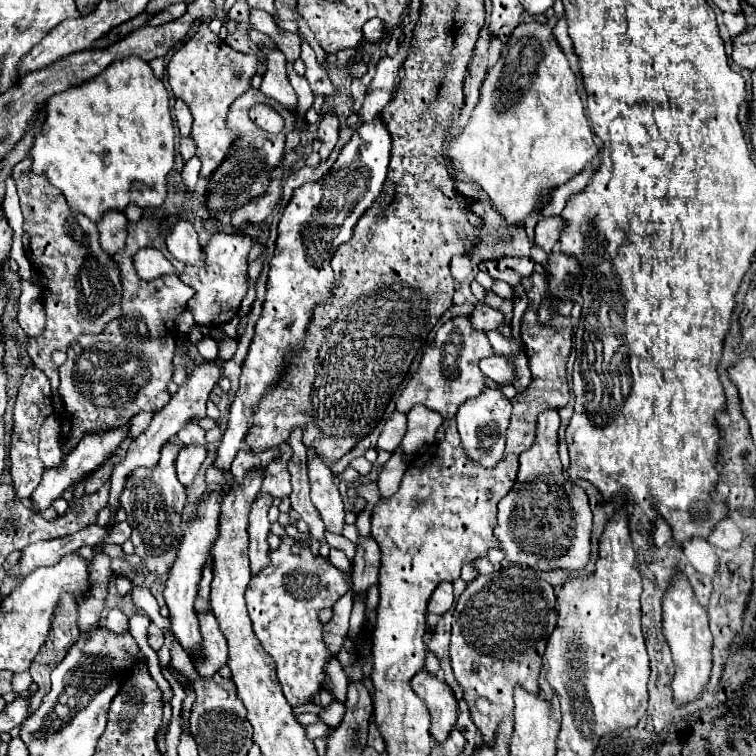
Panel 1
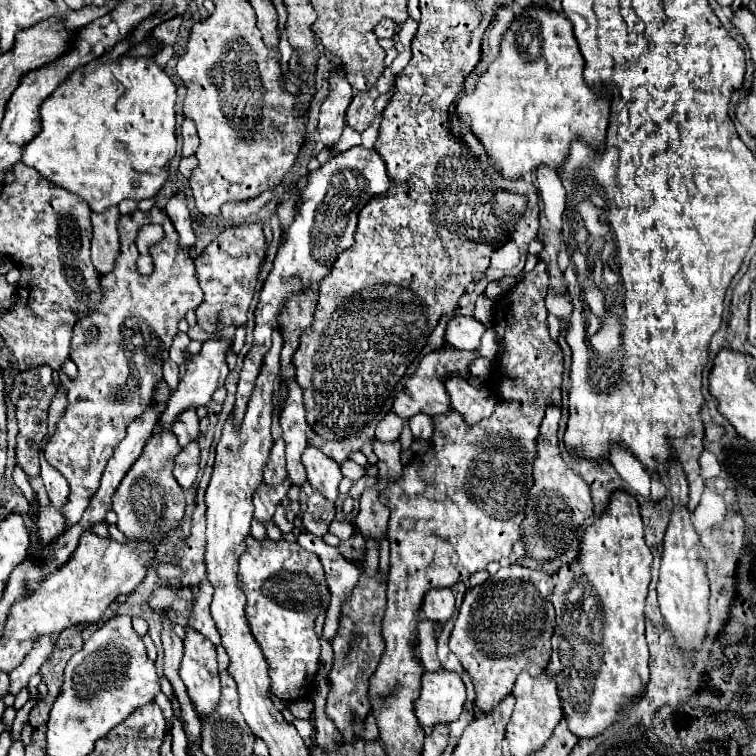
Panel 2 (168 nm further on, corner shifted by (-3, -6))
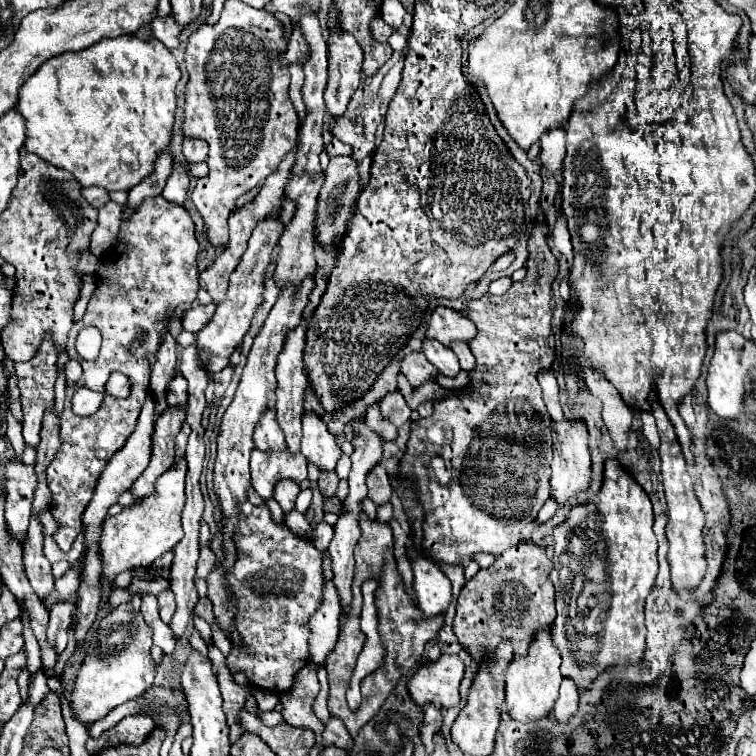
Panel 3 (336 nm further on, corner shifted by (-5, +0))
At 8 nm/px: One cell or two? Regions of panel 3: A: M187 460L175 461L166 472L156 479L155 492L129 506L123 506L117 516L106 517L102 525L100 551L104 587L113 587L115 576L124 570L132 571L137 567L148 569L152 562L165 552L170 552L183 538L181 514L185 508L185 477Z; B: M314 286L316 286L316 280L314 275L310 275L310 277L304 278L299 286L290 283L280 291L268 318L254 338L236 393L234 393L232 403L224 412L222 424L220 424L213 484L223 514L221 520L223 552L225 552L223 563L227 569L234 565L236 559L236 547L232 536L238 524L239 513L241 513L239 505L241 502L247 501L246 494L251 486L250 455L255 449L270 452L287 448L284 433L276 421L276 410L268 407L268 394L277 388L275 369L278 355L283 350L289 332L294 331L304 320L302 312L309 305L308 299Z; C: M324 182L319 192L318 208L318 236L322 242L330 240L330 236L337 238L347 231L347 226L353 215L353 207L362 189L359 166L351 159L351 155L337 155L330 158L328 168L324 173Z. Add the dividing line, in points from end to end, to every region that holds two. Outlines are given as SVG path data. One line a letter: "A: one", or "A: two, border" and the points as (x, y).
A: one
B: two, border (268, 407), (257, 419), (253, 428), (251, 439), (255, 448)
C: one

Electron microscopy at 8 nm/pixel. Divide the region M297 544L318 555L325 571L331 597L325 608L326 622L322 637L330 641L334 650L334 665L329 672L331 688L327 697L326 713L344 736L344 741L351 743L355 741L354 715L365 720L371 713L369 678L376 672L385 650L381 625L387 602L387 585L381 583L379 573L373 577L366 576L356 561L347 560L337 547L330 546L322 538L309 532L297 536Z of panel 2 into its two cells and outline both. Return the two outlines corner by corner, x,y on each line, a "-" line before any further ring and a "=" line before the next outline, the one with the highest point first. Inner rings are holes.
303,532
297,536
297,544
305,550
318,555
325,571
327,586
330,591
330,603
326,606
326,622
322,637
333,641
339,630
342,604
349,601
353,587
360,579
361,571
356,561
347,560
337,547
330,546
317,536
=
362,570
360,579
351,592
351,598
342,604
339,630
333,641
330,641
334,650
334,665
329,672
331,688
326,702
326,713
344,736
344,741
348,743
355,741
354,715
365,720
366,716
371,713
369,678
376,672
385,650
381,625
386,602
387,585
381,583
379,573
369,577

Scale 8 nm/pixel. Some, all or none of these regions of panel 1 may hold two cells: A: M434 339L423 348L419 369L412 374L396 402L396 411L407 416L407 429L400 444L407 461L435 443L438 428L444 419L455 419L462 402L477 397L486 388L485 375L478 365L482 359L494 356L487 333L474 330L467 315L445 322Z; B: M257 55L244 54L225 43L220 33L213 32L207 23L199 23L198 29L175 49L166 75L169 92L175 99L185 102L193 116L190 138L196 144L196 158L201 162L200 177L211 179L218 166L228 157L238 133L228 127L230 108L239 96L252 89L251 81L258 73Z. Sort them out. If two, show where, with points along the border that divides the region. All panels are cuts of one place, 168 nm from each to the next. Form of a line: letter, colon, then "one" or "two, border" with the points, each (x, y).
A: two, border (406, 415), (416, 403), (421, 403), (433, 409), (444, 418)
B: one

